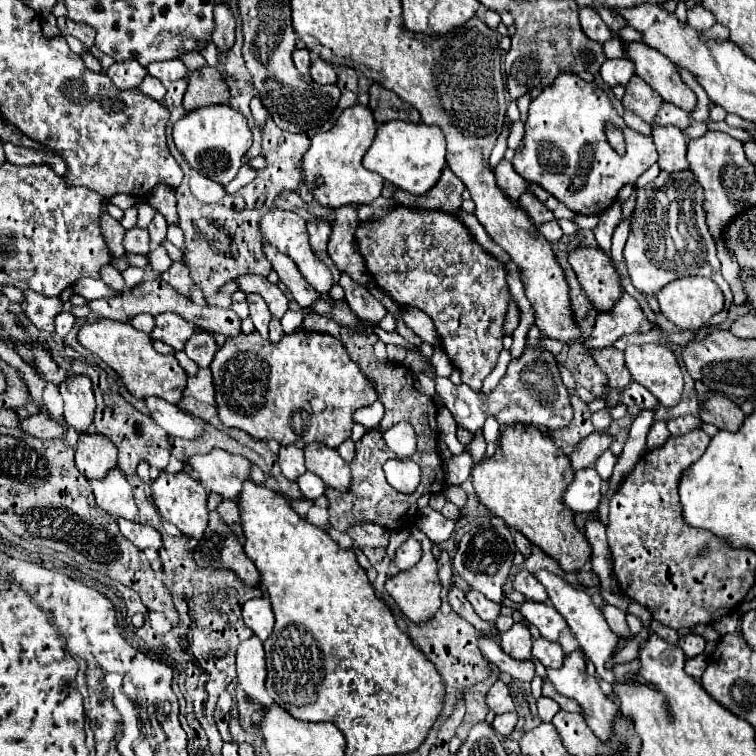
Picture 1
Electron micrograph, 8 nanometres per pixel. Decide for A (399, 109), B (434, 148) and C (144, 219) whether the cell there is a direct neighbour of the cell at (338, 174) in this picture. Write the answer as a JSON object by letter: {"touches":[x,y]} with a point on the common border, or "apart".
{"A":{"touches":[373,114]},"B":{"touches":[365,154]},"C":"apart"}

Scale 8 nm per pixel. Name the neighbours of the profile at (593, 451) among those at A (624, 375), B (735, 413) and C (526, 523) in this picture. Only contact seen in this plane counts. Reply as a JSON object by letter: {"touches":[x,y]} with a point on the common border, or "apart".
{"A":"apart","B":"apart","C":{"touches":[570,463]}}

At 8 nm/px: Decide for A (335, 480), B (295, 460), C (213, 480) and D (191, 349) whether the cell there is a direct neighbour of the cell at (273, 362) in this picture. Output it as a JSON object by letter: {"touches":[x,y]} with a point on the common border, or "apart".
{"A":{"touches":[320,443]},"B":{"touches":[293,445]},"C":"apart","D":{"touches":[213,357]}}

